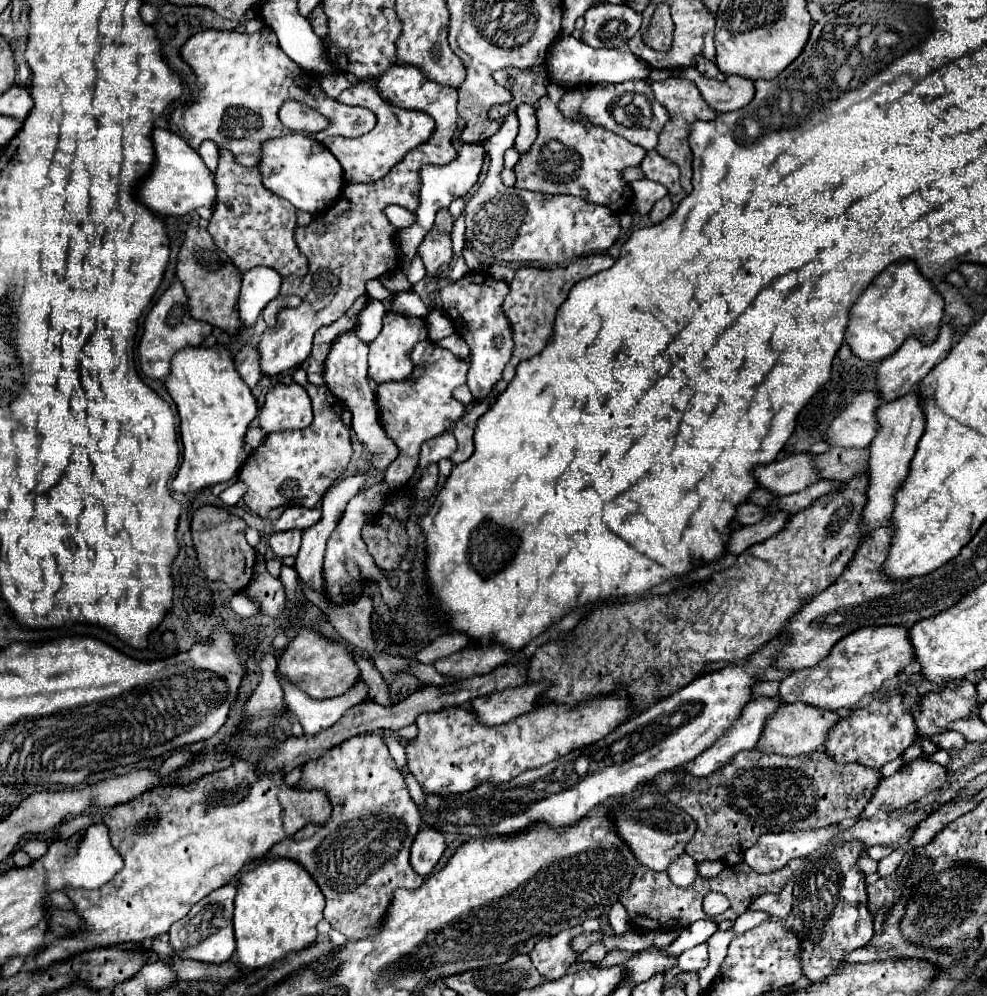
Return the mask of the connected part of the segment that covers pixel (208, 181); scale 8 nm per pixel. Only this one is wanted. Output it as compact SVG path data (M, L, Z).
M163 128L153 130L153 144L155 164L151 174L141 182L137 198L159 216L185 216L197 210L199 206L213 208L217 204L215 174L207 168L199 152L193 150L181 136Z

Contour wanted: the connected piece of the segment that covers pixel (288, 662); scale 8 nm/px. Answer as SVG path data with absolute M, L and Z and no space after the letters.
M305 626L295 636L295 640L283 650L283 654L277 660L277 672L313 700L327 700L341 696L359 678L359 668L355 666L349 648L345 644L327 644L309 626Z

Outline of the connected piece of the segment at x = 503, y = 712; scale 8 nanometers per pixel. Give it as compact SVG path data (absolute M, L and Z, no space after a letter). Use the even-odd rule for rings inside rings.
M545 684L507 688L503 692L493 692L493 694L475 698L471 702L471 708L477 714L479 722L493 728L493 726L505 724L505 722L529 712L535 704L537 694L541 694L541 690L545 690L545 688L547 688Z

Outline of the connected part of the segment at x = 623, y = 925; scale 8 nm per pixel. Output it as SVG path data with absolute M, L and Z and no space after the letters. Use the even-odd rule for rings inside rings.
M616 902L609 913L609 922L616 935L622 935L630 929L628 915L624 906Z

